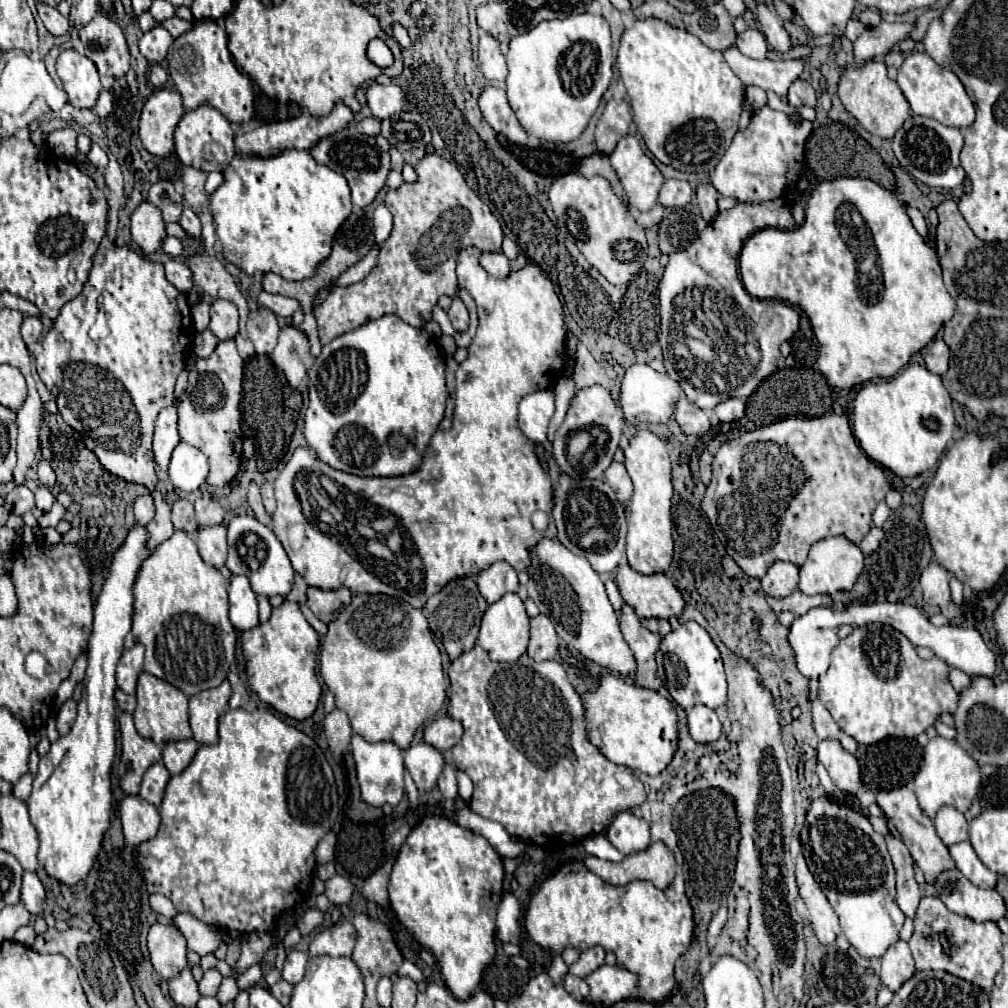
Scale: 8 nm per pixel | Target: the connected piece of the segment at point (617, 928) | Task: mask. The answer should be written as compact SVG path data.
M568 862L556 874L546 878L540 888L530 896L528 908L524 912L524 932L530 940L540 944L548 952L562 954L564 948L576 948L578 952L590 946L602 946L606 952L614 952L620 966L638 974L638 996L648 1002L666 1000L674 986L674 964L678 956L690 944L694 930L692 908L688 906L688 898L684 894L676 894L674 888L658 890L650 882L630 882L626 886L610 886L592 874L582 862Z

